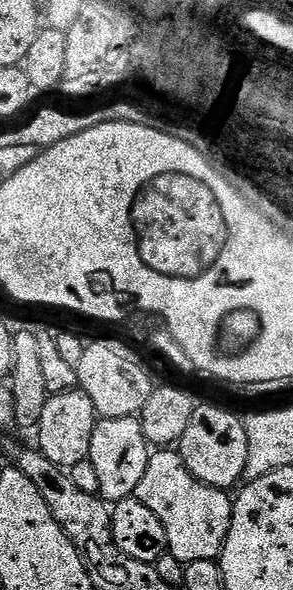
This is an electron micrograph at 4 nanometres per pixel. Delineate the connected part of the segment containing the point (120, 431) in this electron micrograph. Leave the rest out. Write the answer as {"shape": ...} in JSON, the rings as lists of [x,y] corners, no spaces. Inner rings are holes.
{"shape":[[[138,418],[100,419],[93,430],[93,442],[89,446],[89,459],[101,485],[99,496],[108,505],[120,504],[123,500],[134,497],[137,485],[145,475],[145,466],[149,466],[152,449],[147,443],[143,427]]]}

